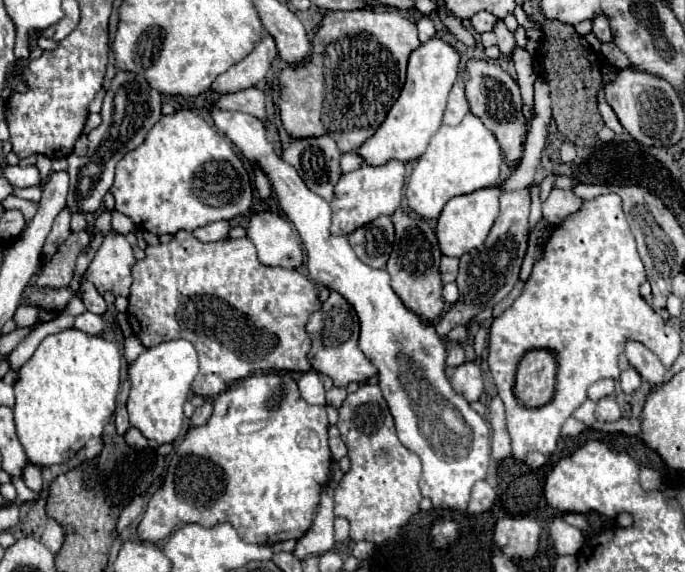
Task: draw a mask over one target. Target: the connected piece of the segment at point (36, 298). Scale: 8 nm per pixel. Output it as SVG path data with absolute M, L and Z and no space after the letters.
M37 275L29 281L27 289L23 291L23 303L25 305L37 305L37 307L43 307L45 311L61 311L61 309L67 307L69 299L73 295L77 295L77 297L83 295L81 289L77 293L73 293L71 287L59 287L59 289L55 289L55 287L37 287L35 279L37 279Z

